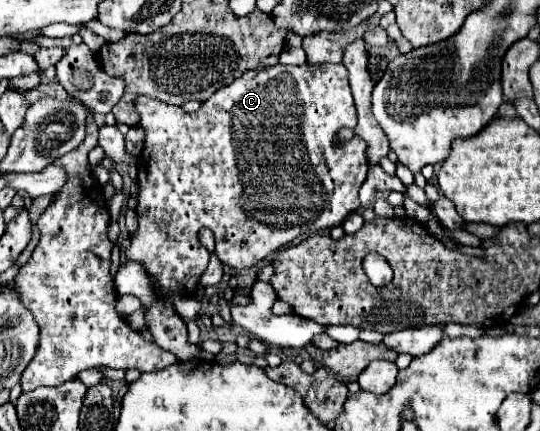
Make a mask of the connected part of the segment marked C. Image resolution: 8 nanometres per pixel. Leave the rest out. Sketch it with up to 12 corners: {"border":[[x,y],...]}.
{"border":[[343,64],[139,96],[125,256],[195,296],[359,208]]}

